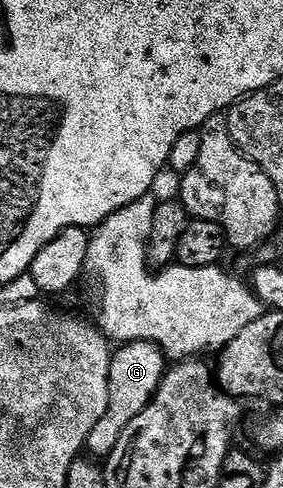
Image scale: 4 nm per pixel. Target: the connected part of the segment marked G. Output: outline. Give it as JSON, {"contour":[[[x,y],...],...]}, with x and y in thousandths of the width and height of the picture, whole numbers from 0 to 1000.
{"contour":[[[449,701],[424,711],[428,717],[396,727],[385,738],[385,826],[378,844],[322,877],[307,908],[311,928],[360,930],[382,934],[396,930],[435,877],[519,836],[519,828],[548,811],[548,803],[590,756],[590,736],[583,719],[565,717],[541,701]]]}

